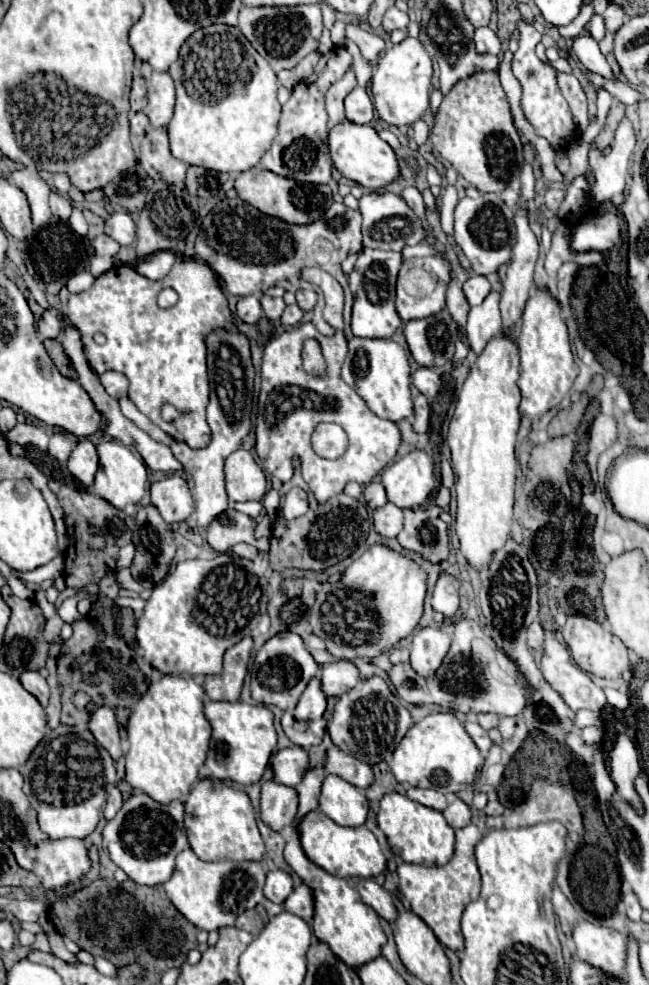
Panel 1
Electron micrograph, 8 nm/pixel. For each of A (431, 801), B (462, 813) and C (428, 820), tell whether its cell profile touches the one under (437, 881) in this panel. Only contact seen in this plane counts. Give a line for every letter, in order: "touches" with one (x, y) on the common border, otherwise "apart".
A: apart
B: touches (463, 826)
C: touches (437, 865)

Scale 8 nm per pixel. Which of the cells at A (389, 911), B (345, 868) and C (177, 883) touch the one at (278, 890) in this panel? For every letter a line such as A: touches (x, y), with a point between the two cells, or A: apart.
A: apart
B: apart
C: touches (264, 883)

